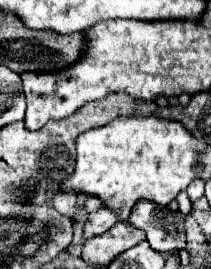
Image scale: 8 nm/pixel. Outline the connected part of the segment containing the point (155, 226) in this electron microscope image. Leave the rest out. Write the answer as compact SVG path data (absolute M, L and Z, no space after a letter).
M142 199L134 207L134 211L130 215L130 223L136 229L146 231L146 235L148 235L146 239L154 251L158 251L158 253L182 251L186 247L186 241L166 241L166 239L172 239L172 237L166 237L172 233L166 233L166 229L164 229L164 213L166 213L164 207Z

